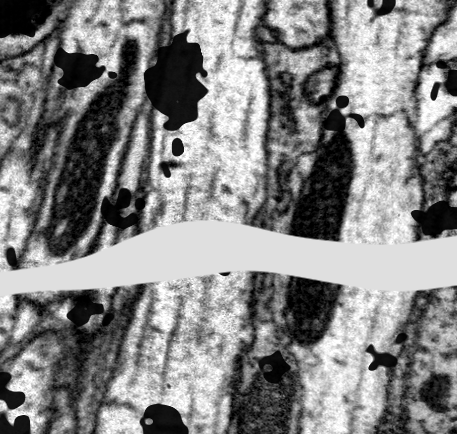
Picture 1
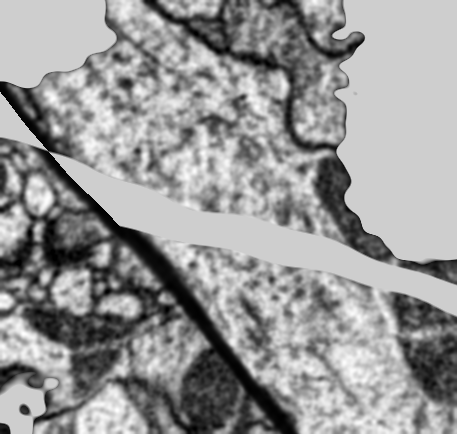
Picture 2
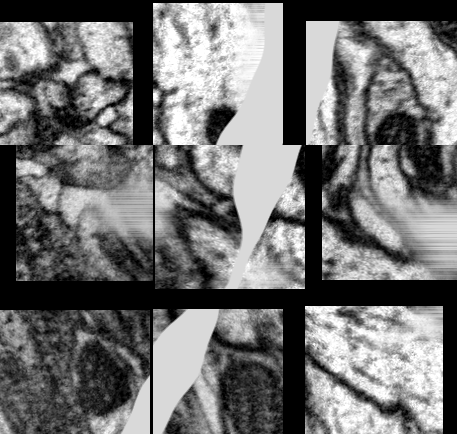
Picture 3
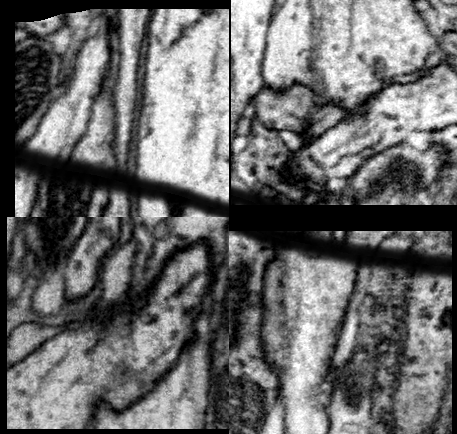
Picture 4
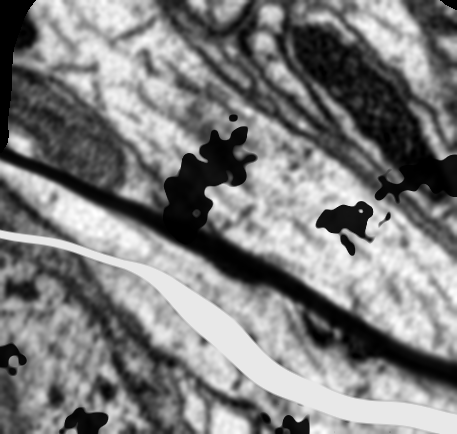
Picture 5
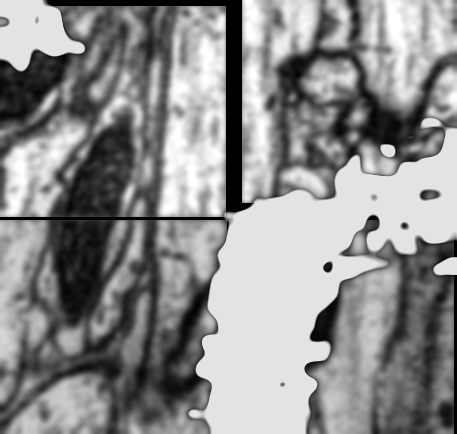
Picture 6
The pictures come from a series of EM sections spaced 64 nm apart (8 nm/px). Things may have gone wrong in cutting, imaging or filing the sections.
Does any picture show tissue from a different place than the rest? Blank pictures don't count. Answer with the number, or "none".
2

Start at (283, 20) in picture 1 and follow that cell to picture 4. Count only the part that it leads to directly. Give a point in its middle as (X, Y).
(294, 110)

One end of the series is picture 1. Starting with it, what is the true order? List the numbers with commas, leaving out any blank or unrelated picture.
1, 5, 6, 4, 3

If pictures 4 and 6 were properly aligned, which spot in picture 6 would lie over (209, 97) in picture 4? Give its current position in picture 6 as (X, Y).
(250, 54)

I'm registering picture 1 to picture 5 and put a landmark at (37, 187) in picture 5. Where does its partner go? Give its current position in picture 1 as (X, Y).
(348, 425)

